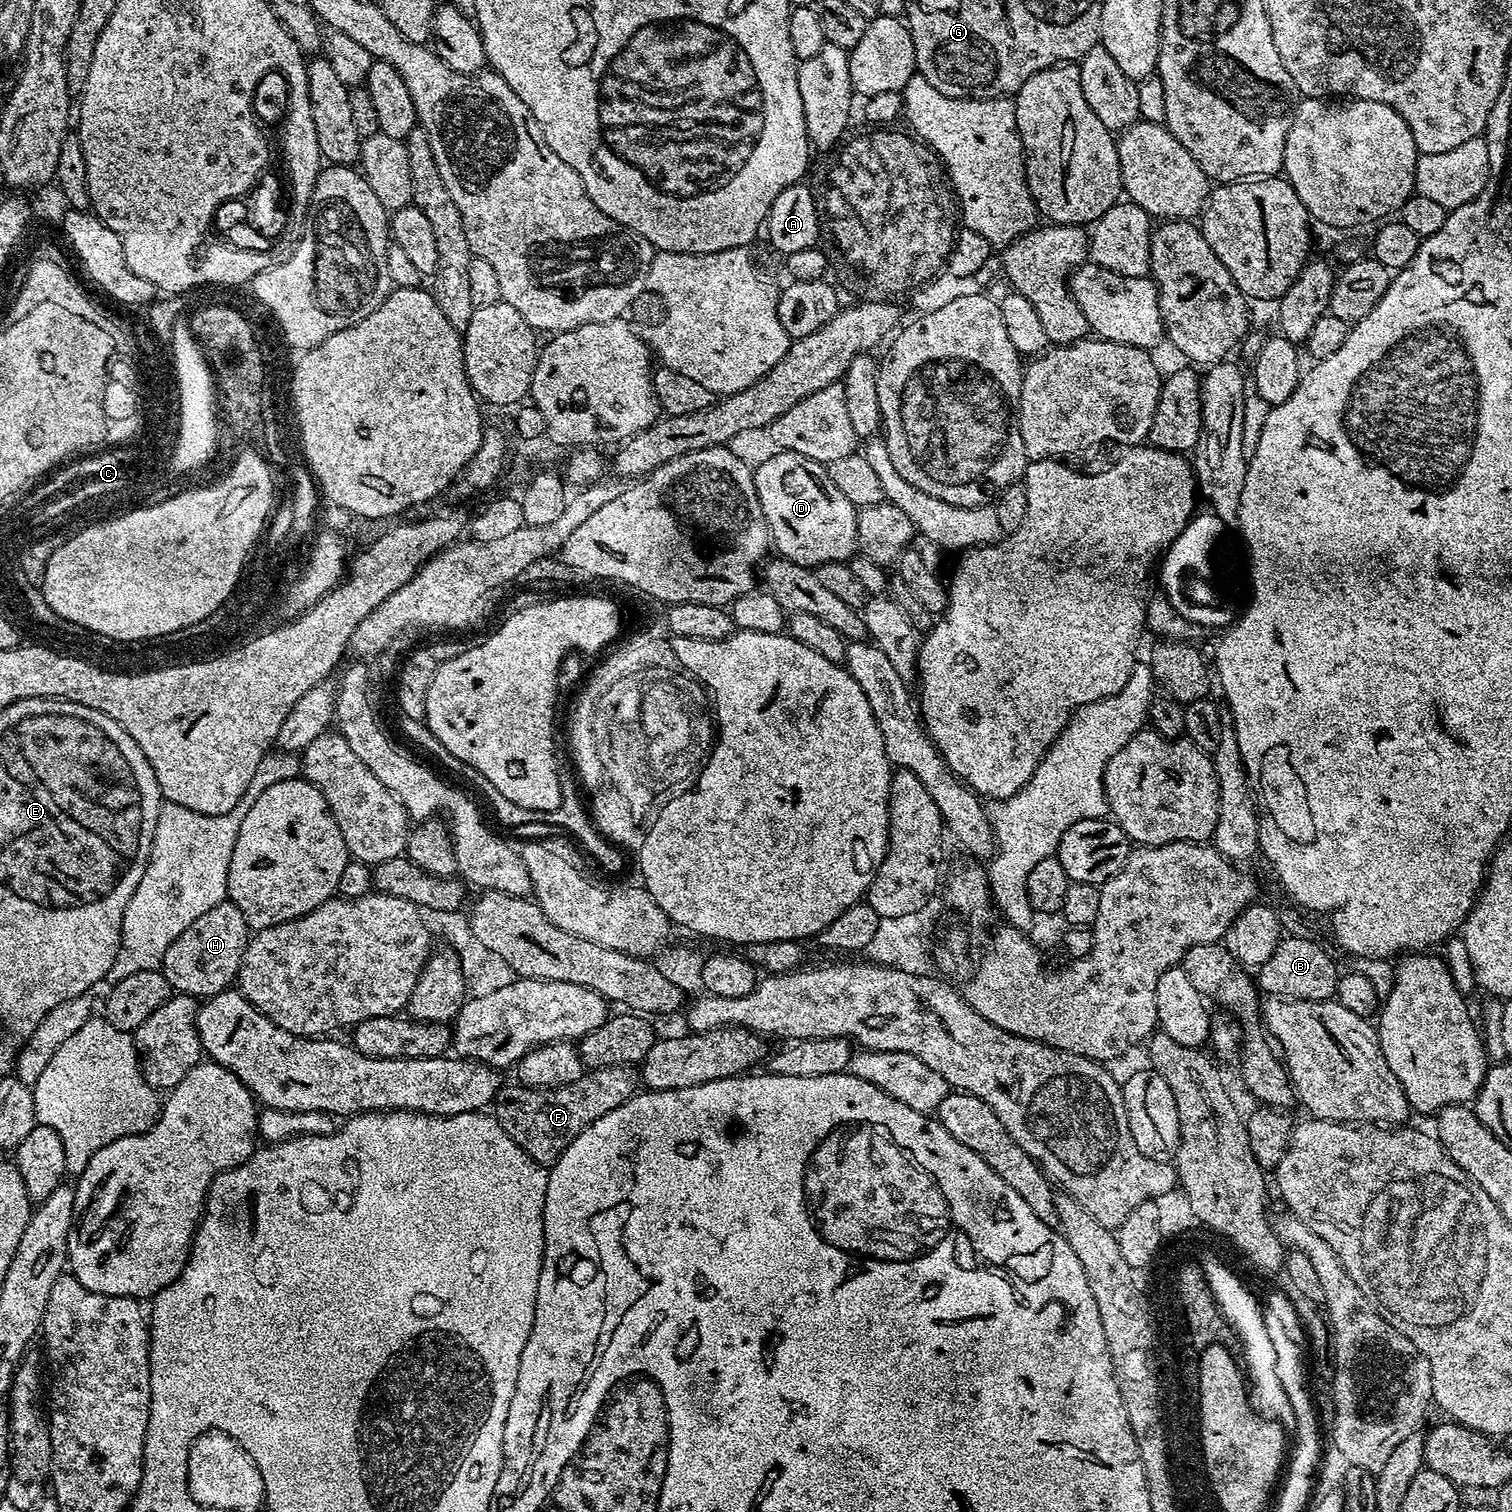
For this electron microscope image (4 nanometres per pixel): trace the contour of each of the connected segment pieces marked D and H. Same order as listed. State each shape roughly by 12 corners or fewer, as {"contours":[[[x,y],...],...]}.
{"contours":[[[773,451],[752,477],[771,543],[804,568],[851,561],[856,507],[827,467]],[[236,904],[194,918],[166,950],[181,996],[233,987],[249,939]]]}

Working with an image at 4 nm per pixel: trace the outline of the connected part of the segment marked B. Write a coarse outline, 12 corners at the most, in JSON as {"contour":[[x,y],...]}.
{"contour":[[1288,934],[1258,969],[1272,998],[1330,1000],[1341,975],[1318,941]]}

